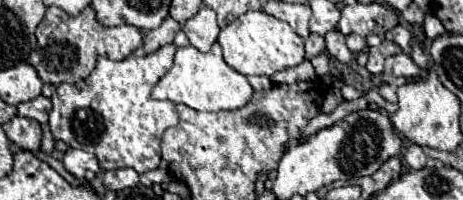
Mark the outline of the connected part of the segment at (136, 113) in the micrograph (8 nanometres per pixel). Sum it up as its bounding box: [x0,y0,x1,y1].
[51,43,179,173]

